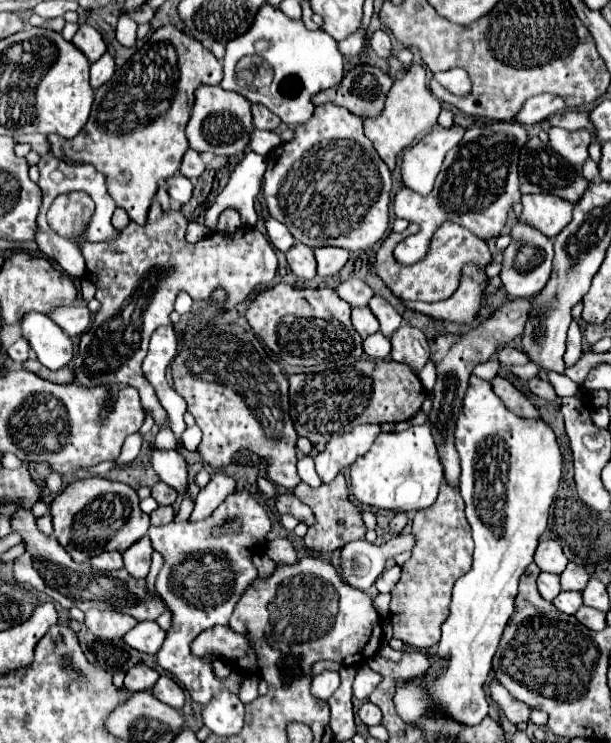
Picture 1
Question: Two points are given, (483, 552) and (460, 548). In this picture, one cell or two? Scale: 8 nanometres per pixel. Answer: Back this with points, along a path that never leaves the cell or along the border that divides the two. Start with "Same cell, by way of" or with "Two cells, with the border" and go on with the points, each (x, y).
Two cells, with the border (451, 602), (454, 584), (458, 581), (458, 578), (467, 574), (473, 566), (473, 536), (470, 523), (465, 517), (465, 505), (463, 505), (461, 494)

